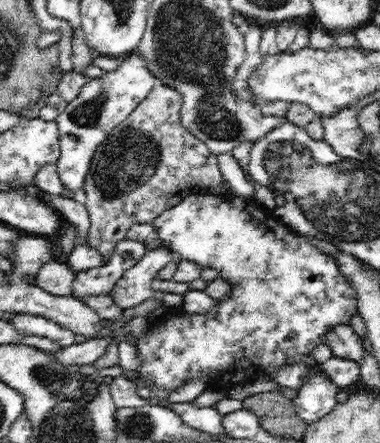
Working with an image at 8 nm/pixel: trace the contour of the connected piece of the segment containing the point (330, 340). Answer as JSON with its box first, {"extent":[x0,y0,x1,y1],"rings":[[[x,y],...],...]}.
{"extent":[322,323,363,359],"rings":[[[339,323],[322,332],[322,343],[329,346],[333,357],[355,359],[361,356],[363,345],[361,337],[350,324]]]}

